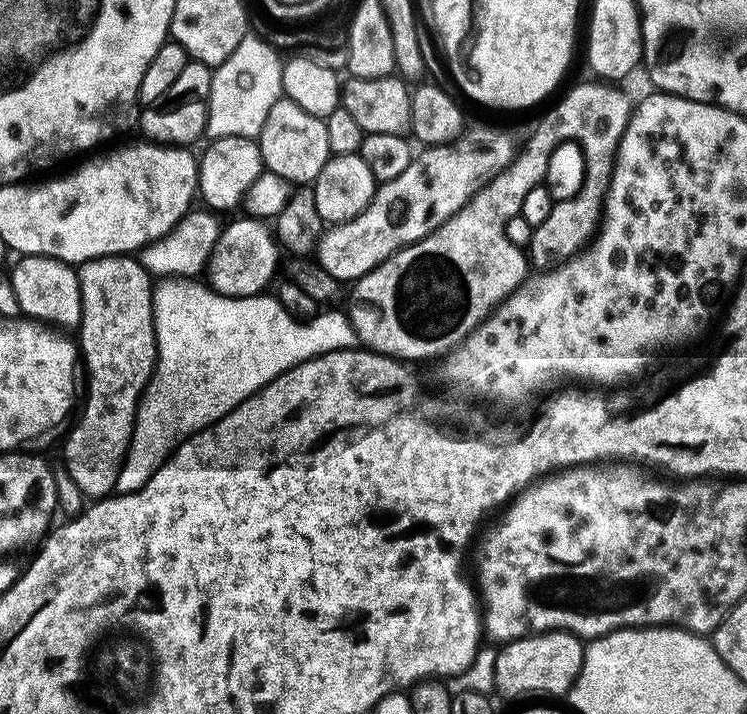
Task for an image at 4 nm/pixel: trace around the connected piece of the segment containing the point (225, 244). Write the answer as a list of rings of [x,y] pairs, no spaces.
[[[255,218],[236,220],[219,233],[206,265],[207,283],[223,296],[259,296],[276,272],[278,244],[265,221]]]

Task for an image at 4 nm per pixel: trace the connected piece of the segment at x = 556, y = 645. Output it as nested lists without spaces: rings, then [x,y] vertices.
[[[542,632],[531,636],[523,636],[520,640],[509,640],[496,656],[496,669],[492,676],[496,679],[496,688],[504,696],[528,696],[531,692],[541,692],[544,696],[560,696],[572,691],[578,674],[582,670],[585,645],[581,637],[572,635],[571,632]]]

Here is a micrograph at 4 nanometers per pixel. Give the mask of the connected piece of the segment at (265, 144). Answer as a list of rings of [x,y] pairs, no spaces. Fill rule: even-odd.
[[[287,98],[276,100],[274,106],[270,106],[270,114],[266,114],[258,143],[265,169],[296,186],[311,185],[330,159],[323,119],[314,114],[306,114],[302,106]]]

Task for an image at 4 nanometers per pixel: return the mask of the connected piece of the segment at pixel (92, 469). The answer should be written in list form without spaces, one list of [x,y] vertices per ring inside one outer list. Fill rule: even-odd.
[[[128,254],[119,256],[99,256],[96,260],[85,260],[79,265],[78,275],[80,277],[80,323],[78,325],[78,352],[82,357],[82,368],[88,371],[88,397],[84,400],[84,409],[80,412],[80,421],[68,432],[68,441],[64,444],[64,468],[68,471],[68,476],[72,479],[72,484],[84,496],[88,498],[108,498],[116,492],[118,482],[118,470],[124,461],[124,455],[128,453],[128,443],[132,437],[132,427],[136,421],[136,405],[140,402],[140,397],[145,391],[146,385],[153,375],[156,366],[156,331],[152,325],[152,290],[153,281],[150,273],[139,263],[136,258]]]

